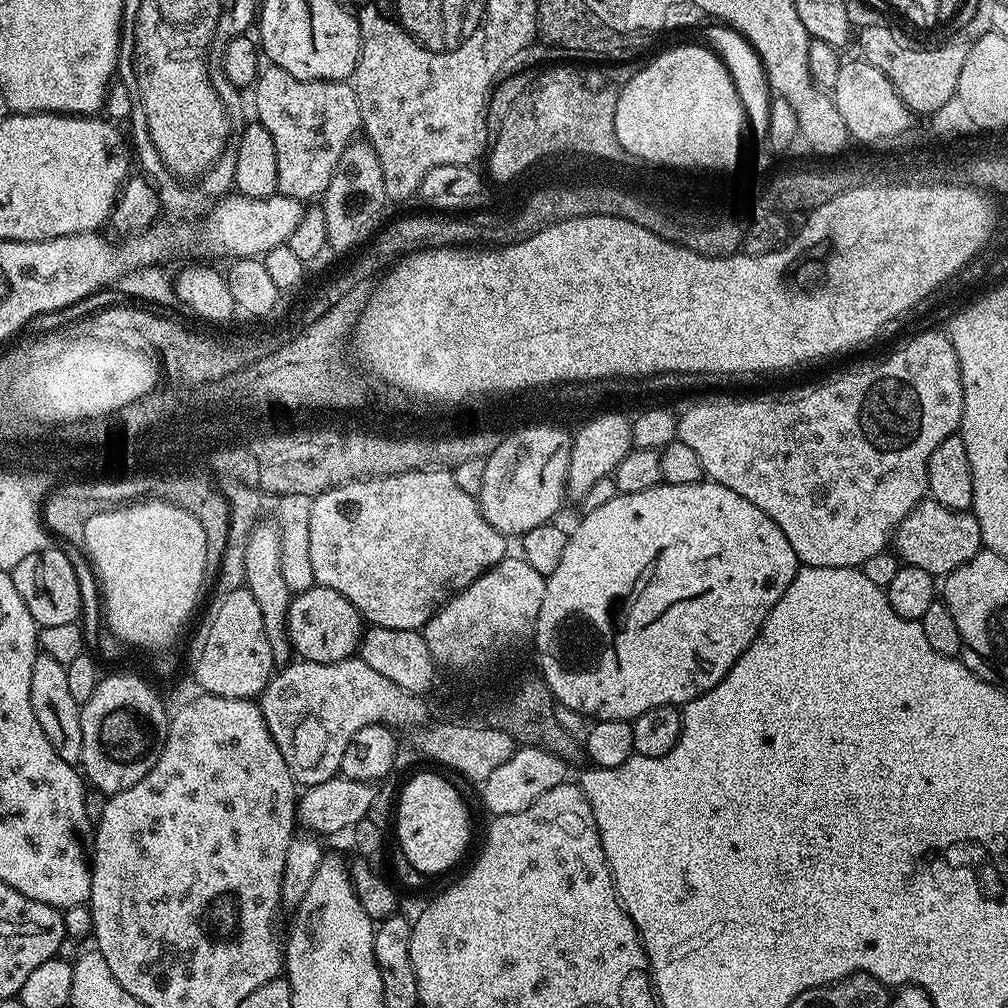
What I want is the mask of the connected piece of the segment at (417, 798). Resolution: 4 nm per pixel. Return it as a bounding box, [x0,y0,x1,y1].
[396,772,472,874]

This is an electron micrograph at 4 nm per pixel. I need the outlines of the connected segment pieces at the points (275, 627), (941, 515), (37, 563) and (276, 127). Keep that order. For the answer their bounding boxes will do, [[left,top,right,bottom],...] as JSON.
[[243,522,294,666],[894,498,982,578],[10,546,81,628],[255,66,361,202]]

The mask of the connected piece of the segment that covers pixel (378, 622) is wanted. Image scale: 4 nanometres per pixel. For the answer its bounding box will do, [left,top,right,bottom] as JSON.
[310,468,506,629]

